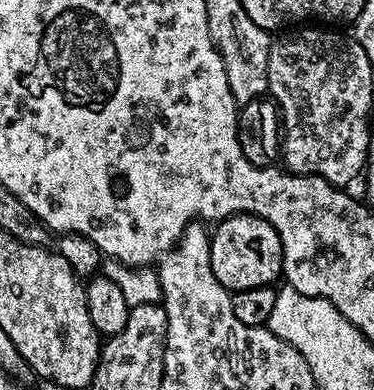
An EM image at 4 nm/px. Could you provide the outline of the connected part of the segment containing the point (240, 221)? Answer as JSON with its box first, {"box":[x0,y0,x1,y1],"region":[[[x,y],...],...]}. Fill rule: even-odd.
{"box":[209,213,282,291],"region":[[[237,213],[220,222],[212,230],[209,250],[211,271],[215,271],[215,279],[219,279],[219,283],[223,283],[223,287],[230,291],[273,285],[276,277],[282,276],[279,235],[271,223],[251,213]]]}

